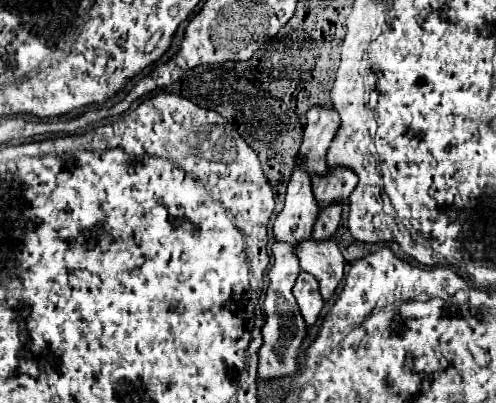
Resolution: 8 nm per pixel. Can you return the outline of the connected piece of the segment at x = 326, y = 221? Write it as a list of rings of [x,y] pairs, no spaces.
[[[332,203],[328,207],[324,207],[318,213],[316,225],[314,225],[314,241],[324,241],[324,239],[332,239],[338,225],[340,225],[340,213],[342,213],[342,205],[340,203]]]

